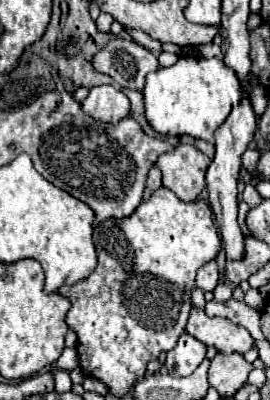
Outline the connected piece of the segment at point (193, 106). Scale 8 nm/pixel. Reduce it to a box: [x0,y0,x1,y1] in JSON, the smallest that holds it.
[144,56,240,144]

